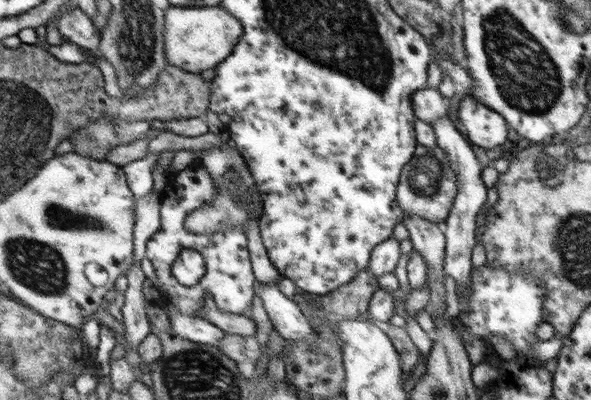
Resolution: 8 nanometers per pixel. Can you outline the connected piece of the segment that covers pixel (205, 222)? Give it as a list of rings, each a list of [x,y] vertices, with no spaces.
[[[226,127],[216,133],[216,136],[220,138],[222,145],[220,147],[212,146],[208,151],[196,151],[194,161],[192,161],[192,165],[204,168],[210,174],[212,184],[216,188],[216,195],[210,203],[204,203],[199,210],[192,211],[184,226],[192,234],[216,234],[216,232],[226,232],[232,228],[240,228],[246,233],[247,228],[244,227],[244,224],[248,222],[248,218],[250,216],[261,218],[262,212],[264,212],[264,199],[262,199],[264,192],[261,192],[258,183],[250,174],[243,153],[234,144],[230,144]]]

